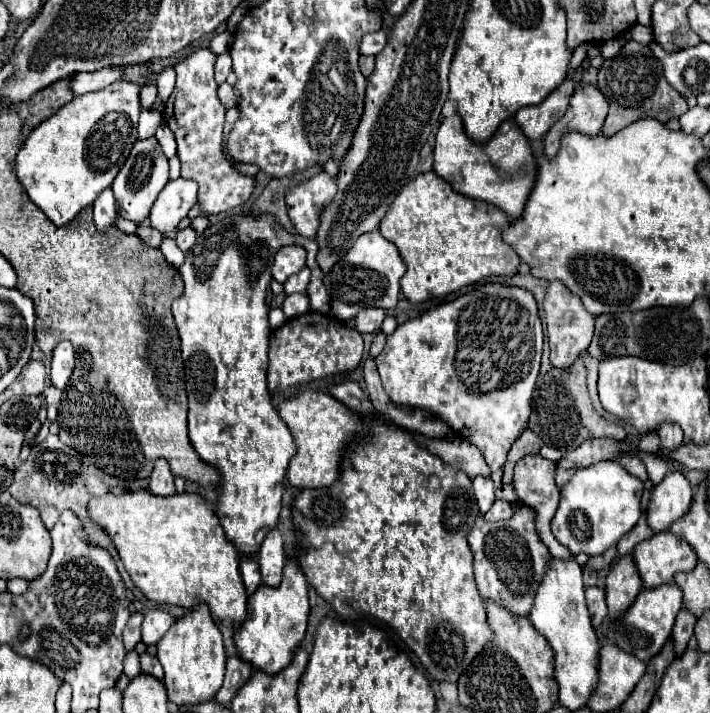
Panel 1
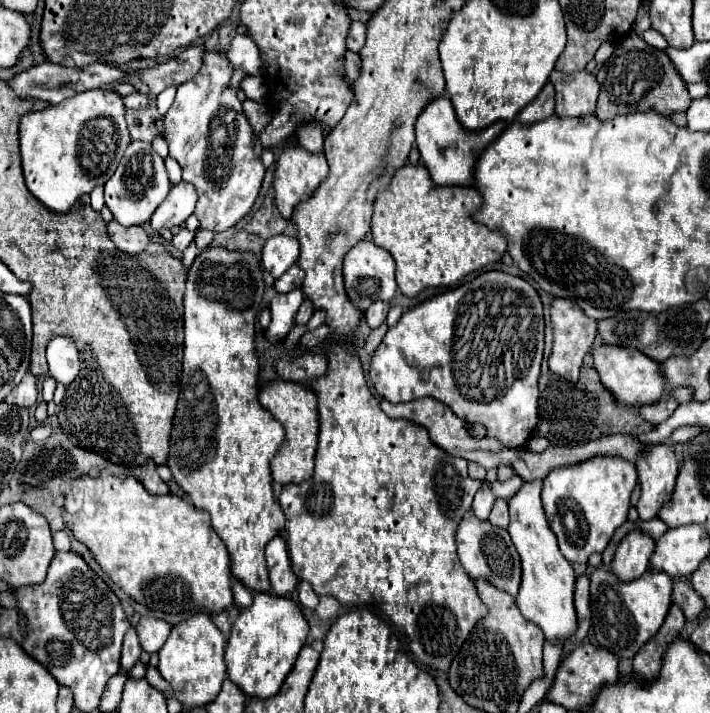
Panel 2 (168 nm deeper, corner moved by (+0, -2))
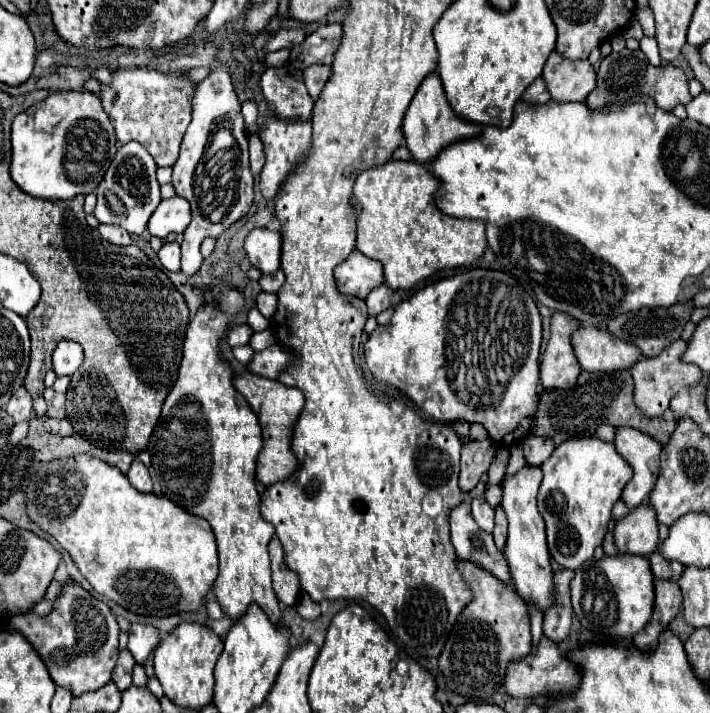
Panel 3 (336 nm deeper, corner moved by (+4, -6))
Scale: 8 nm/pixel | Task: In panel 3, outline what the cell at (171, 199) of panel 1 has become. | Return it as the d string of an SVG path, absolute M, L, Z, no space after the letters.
M173 196L161 200L157 210L149 220L149 232L157 238L167 238L169 234L181 234L191 222L191 206L185 198Z

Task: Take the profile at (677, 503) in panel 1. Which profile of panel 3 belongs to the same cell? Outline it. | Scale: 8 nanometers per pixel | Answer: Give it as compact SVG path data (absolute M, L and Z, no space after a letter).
M617 426L613 446L633 468L633 478L621 494L621 500L633 510L647 500L651 486L655 484L655 474L659 474L661 444L637 428Z

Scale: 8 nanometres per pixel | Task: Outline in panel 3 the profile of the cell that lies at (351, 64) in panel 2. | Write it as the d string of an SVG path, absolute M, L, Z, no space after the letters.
M313 64L303 70L303 80L305 80L307 92L313 100L321 94L323 86L327 84L327 78L329 78L329 66L325 66L325 64Z

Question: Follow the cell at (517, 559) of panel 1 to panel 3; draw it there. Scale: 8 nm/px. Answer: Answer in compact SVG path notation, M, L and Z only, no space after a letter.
M461 502L451 510L451 542L461 560L471 560L491 574L495 574L505 584L511 584L509 566L505 556L497 550L493 536L479 530L471 516L471 504Z

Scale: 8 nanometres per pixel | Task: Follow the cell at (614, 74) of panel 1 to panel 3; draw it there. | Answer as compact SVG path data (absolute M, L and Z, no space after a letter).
M621 50L621 52L611 52L609 56L605 56L599 62L599 70L597 70L597 86L595 90L587 96L585 104L591 110L599 110L605 108L607 104L615 104L615 102L629 102L633 100L637 94L647 94L655 100L655 104L663 110L673 110L677 104L687 104L691 100L689 94L689 80L683 74L681 68L675 66L651 66L645 58L645 54L641 50Z

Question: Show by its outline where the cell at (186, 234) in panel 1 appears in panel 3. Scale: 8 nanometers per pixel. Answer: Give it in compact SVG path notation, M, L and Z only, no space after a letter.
M167 242L163 244L163 248L159 250L159 260L161 264L171 270L171 272L179 272L179 244L177 242Z

